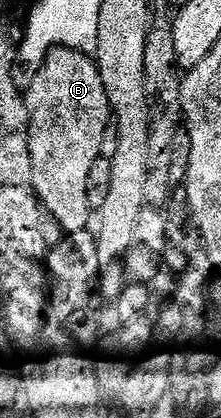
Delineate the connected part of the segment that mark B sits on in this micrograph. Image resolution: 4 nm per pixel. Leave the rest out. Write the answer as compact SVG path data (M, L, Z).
M56 47L48 53L43 66L35 70L25 89L25 100L29 159L40 206L50 220L52 217L63 228L64 234L88 228L93 205L91 209L87 184L95 160L100 160L103 136L113 117L98 64L88 54Z

